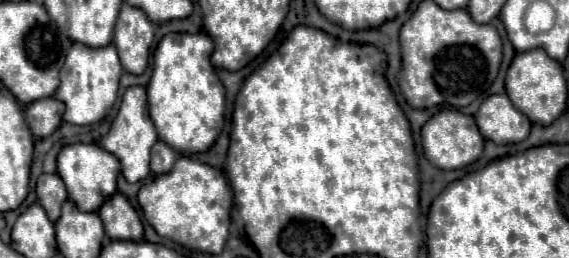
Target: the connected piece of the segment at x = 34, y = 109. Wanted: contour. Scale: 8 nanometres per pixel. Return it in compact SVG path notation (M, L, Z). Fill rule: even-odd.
M57 98L35 100L27 106L25 118L35 138L47 138L63 122L63 102L59 102Z

